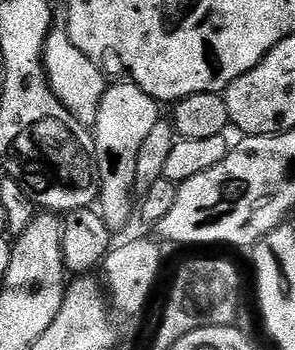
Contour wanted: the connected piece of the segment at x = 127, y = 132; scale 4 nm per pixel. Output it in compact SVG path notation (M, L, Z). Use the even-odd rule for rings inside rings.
M117 81L106 86L105 96L99 105L97 121L93 124L93 140L97 150L97 172L101 178L99 188L99 212L111 229L125 227L135 215L135 188L139 149L147 141L147 133L159 122L158 100L153 99L134 83ZM134 195L134 199L133 199Z

